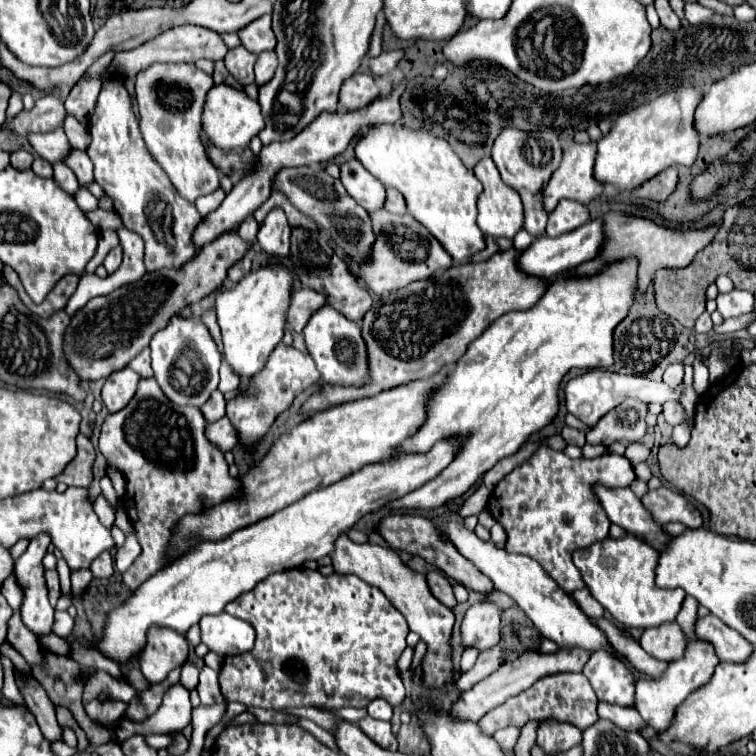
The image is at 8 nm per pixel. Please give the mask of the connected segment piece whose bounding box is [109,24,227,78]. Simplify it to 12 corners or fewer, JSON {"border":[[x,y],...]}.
{"border":[[187,24],[135,50],[109,70],[125,78],[153,62],[217,62],[227,54],[217,32]]}

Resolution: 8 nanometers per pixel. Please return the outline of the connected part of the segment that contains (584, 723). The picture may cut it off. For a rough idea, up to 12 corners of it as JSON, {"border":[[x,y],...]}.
{"border":[[551,674],[487,712],[493,736],[529,720],[585,730],[599,700],[583,674]]}

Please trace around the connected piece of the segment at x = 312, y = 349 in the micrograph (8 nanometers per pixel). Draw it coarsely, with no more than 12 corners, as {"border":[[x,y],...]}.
{"border":[[323,306],[303,338],[323,382],[369,378],[361,326]]}

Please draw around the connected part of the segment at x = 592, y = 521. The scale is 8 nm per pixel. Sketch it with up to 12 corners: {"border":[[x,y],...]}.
{"border":[[541,444],[487,510],[505,550],[585,588],[573,550],[611,526],[593,486],[631,486],[625,456]]}

